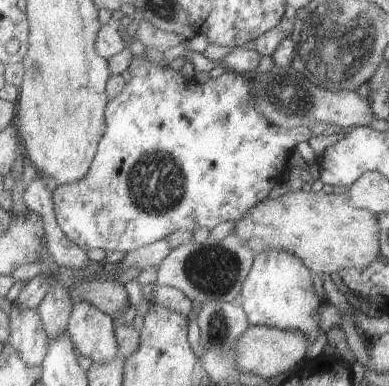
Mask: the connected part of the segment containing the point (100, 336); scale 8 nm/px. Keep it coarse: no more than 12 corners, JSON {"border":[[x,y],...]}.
{"border":[[72,304],[68,333],[95,364],[119,357],[115,320]]}

